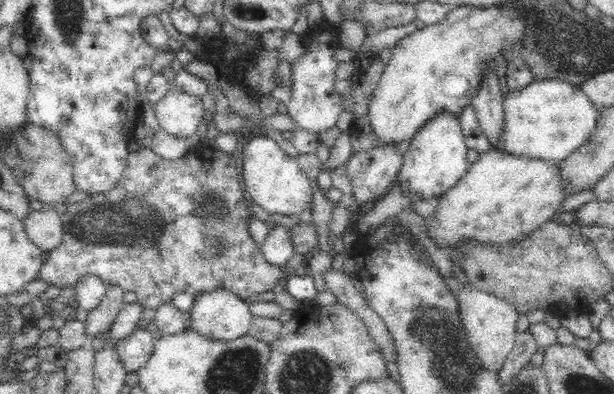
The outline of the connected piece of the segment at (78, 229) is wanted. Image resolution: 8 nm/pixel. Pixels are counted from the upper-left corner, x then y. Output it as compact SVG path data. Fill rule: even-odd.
M208 141L206 144L198 143L189 148L181 157L165 158L156 154L150 146L140 147L134 152L128 152L122 178L113 186L104 192L91 193L84 201L69 203L65 214L62 215L64 224L64 239L59 248L44 254L43 263L37 273L37 281L43 283L48 289L67 288L74 286L75 282L87 275L95 275L101 278L107 285L117 285L123 288L124 292L133 292L137 294L138 303L145 309L157 311L163 305L169 304L175 294L185 293L194 301L201 300L212 292L225 292L231 294L235 300L245 300L250 296L259 293L274 291L279 285L279 279L282 278L281 267L269 266L259 254L258 245L254 243L250 233L252 211L245 201L241 183L239 183L239 174L241 173L240 160L235 157L237 149L233 148L231 152L223 150L217 142Z

